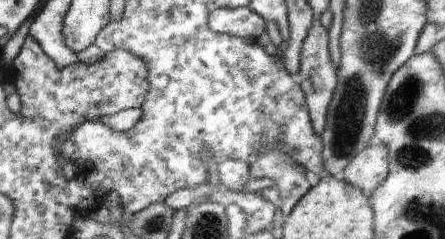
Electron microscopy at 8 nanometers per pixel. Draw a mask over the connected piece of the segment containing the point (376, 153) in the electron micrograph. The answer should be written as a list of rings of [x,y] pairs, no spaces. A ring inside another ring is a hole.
[[[372,141],[344,171],[344,181],[357,185],[365,194],[375,190],[388,175],[387,147]]]

